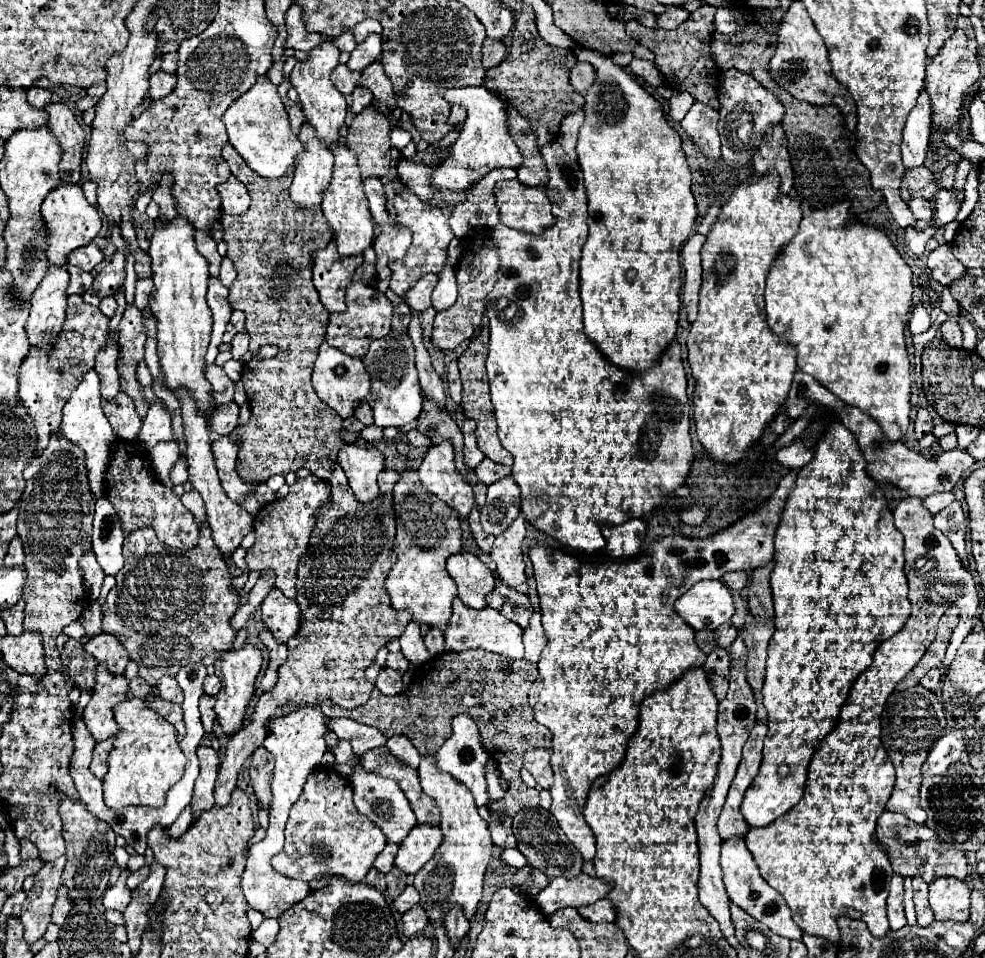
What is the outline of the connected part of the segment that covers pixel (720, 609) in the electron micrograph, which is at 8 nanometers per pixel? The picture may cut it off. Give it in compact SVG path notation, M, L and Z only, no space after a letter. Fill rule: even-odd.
M703 580L677 600L675 610L693 630L717 630L723 622L731 620L735 606L729 588L721 580Z

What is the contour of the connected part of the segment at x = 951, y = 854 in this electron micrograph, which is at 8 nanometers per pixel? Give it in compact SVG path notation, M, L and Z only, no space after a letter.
M885 810L877 820L875 836L881 842L883 850L887 852L893 872L901 876L921 876L927 884L931 884L935 878L941 878L941 876L955 876L959 880L965 880L969 874L965 854L961 854L959 850L953 850L953 846L949 846L947 842L941 842L941 838L933 834L933 830L929 830L923 824L915 824L903 814Z

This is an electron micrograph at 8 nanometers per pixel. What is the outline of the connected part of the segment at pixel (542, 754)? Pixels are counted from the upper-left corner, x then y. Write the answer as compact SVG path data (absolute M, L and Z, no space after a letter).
M529 748L525 752L523 766L531 772L531 776L537 780L537 786L549 790L553 786L553 770L549 764L551 750L549 748Z

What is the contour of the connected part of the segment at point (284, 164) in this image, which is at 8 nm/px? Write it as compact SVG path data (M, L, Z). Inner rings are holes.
M267 76L257 78L257 82L227 108L223 122L227 126L229 144L257 174L265 178L279 178L289 168L295 168L295 156L301 152L301 142L291 132L287 112L277 94L277 86L273 86Z

